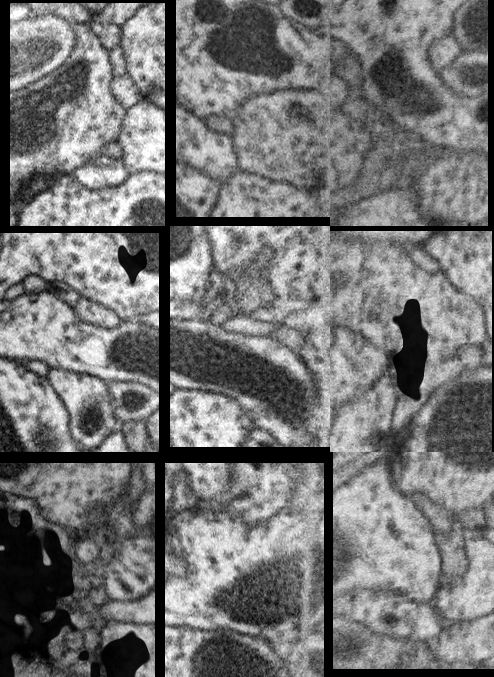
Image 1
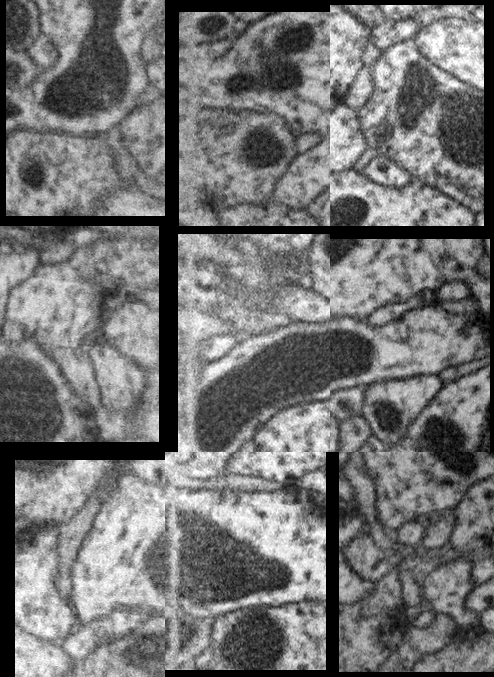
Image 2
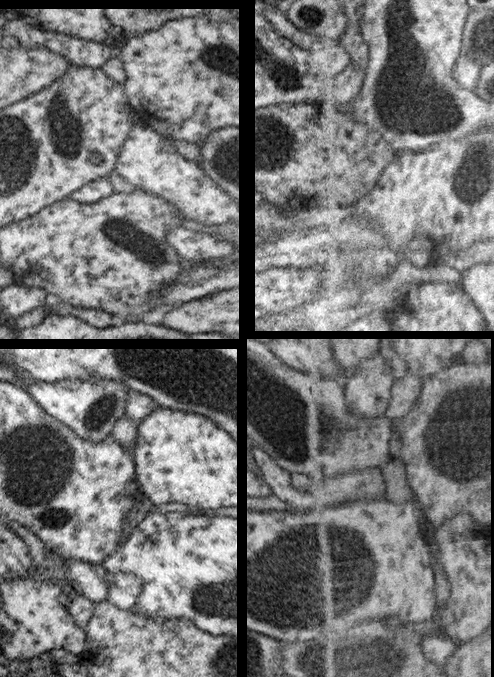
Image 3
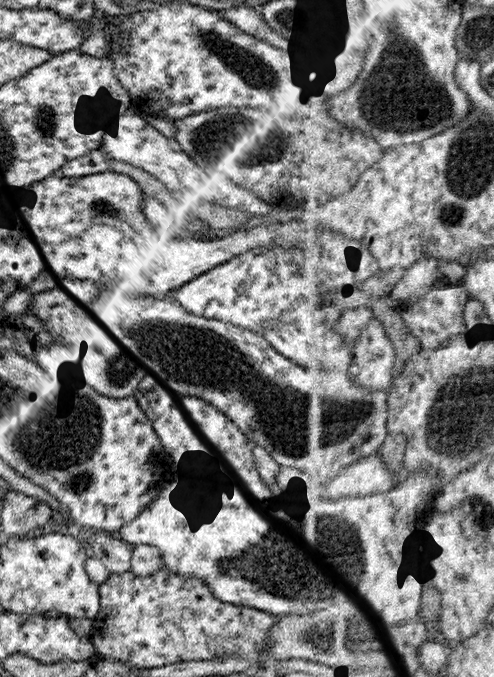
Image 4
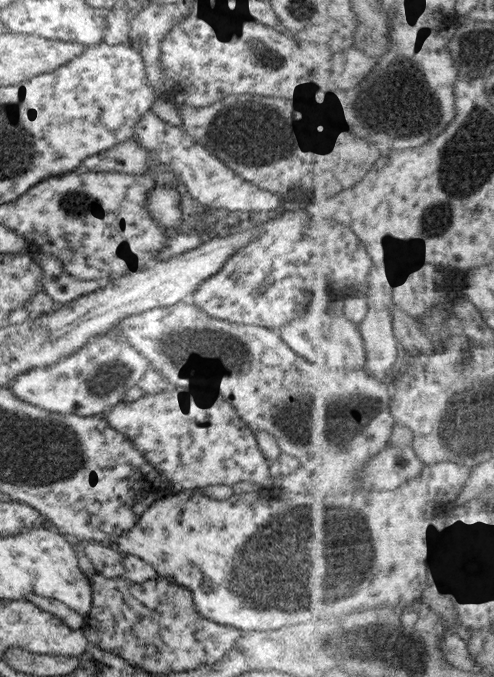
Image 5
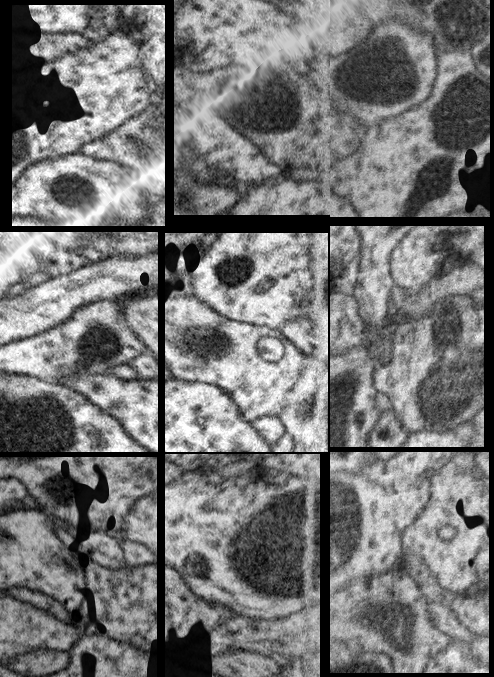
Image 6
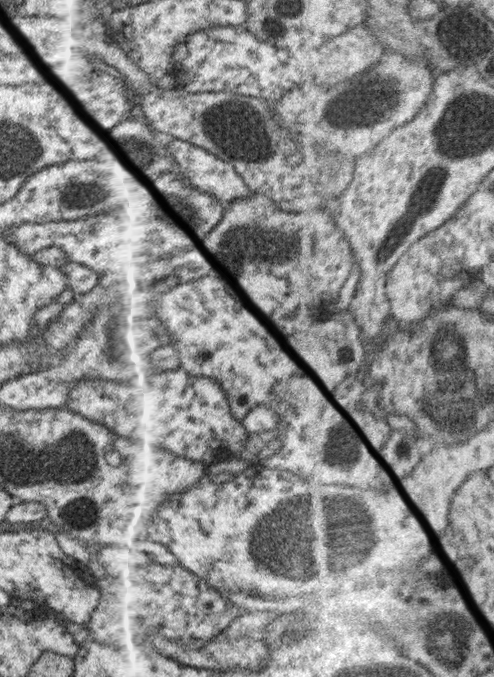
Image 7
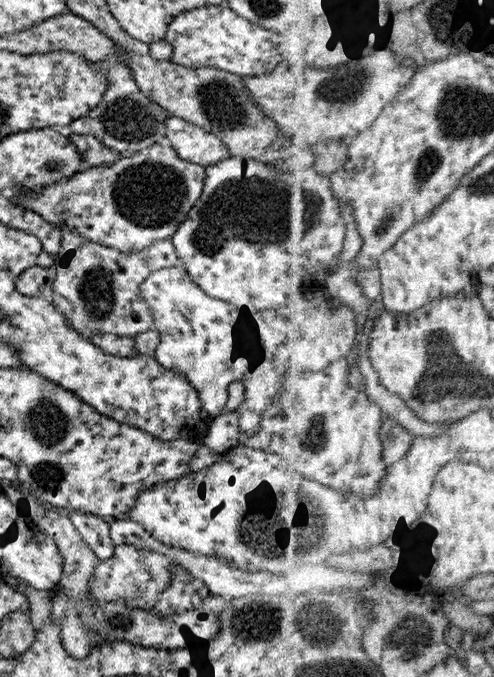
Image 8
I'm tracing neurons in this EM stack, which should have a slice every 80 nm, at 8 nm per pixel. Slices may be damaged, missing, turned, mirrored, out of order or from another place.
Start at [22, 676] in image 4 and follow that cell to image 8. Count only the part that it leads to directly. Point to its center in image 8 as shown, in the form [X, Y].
[14, 634]

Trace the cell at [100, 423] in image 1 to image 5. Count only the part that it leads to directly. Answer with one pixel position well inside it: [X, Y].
[91, 382]

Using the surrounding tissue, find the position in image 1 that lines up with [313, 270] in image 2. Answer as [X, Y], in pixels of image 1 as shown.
[195, 267]

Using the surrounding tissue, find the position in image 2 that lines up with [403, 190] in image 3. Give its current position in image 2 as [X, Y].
[104, 174]

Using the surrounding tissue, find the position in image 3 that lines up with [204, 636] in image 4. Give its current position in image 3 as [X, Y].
[190, 665]

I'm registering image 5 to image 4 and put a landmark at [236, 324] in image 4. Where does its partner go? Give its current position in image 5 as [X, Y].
[248, 320]

